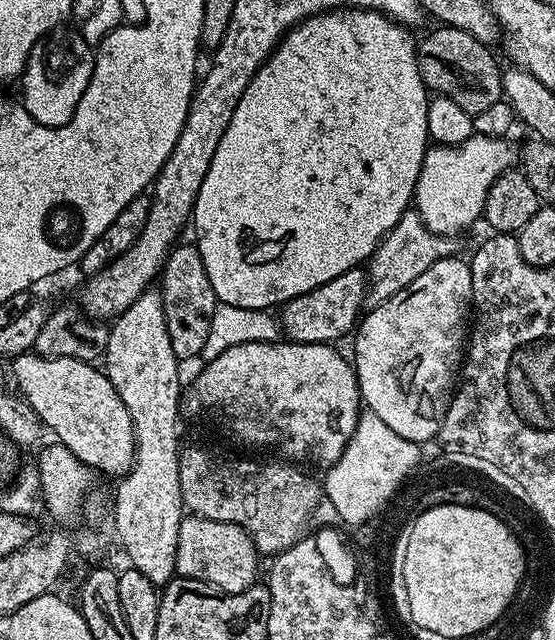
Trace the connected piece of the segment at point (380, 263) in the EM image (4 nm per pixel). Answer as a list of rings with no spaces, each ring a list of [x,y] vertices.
[[[408,211],[397,219],[397,223],[389,230],[379,242],[374,253],[371,254],[365,265],[367,283],[369,286],[369,301],[372,306],[388,301],[397,291],[409,287],[417,275],[425,275],[433,263],[446,257],[454,257],[460,252],[460,242],[453,237],[442,237],[425,227],[421,215]]]

